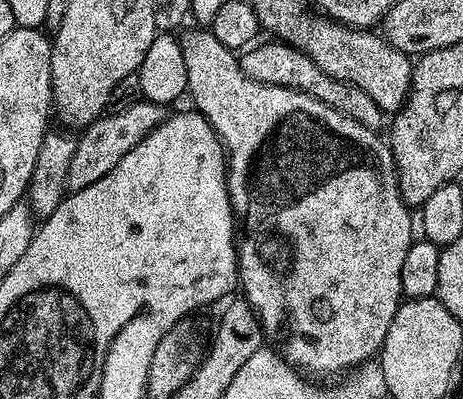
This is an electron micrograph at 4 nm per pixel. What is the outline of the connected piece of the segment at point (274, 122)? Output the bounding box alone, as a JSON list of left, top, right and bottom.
[178,28,413,367]

